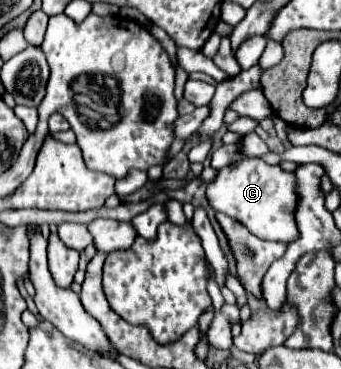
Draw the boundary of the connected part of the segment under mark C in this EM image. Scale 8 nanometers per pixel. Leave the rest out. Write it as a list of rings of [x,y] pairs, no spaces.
[[[245,158],[239,164],[217,170],[217,176],[207,186],[207,200],[213,210],[237,218],[259,238],[279,242],[297,240],[297,226],[293,218],[297,202],[295,178],[291,172],[285,172],[279,166],[269,166],[261,158]]]

